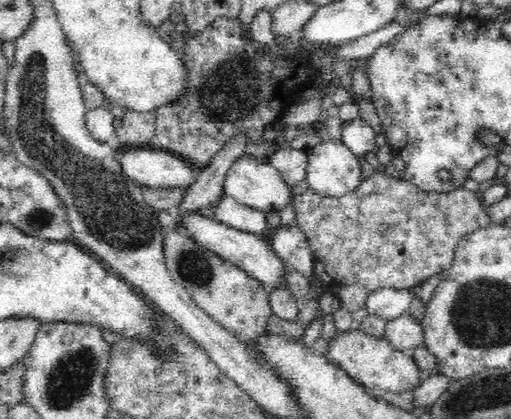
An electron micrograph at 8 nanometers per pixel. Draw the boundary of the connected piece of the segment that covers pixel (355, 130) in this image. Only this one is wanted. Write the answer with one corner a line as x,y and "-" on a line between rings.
360,116
343,123
341,141
358,156
376,151
376,136
376,131

